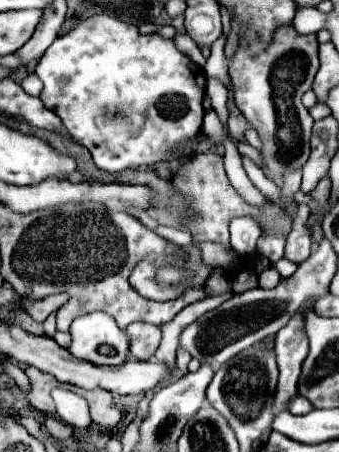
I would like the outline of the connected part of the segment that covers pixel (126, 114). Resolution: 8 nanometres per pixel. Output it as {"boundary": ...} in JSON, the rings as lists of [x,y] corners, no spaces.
{"boundary":[[[92,16],[92,18],[86,18],[82,20],[80,24],[76,24],[68,34],[64,36],[58,36],[50,46],[48,50],[44,52],[44,56],[40,58],[38,66],[36,66],[36,74],[38,78],[44,82],[44,88],[42,88],[42,102],[48,110],[52,110],[64,124],[64,128],[68,130],[68,134],[82,146],[86,146],[92,154],[92,160],[98,168],[106,170],[106,172],[122,172],[122,170],[128,170],[128,168],[138,168],[138,166],[152,166],[156,162],[164,162],[164,160],[174,160],[176,156],[170,156],[170,148],[174,146],[184,146],[192,136],[196,136],[202,128],[202,118],[204,118],[204,108],[202,108],[202,98],[204,98],[204,90],[206,90],[206,76],[204,76],[204,70],[200,66],[196,66],[186,54],[178,52],[174,42],[168,38],[160,38],[158,34],[148,34],[148,36],[142,36],[138,32],[136,26],[130,26],[114,16]]]}

